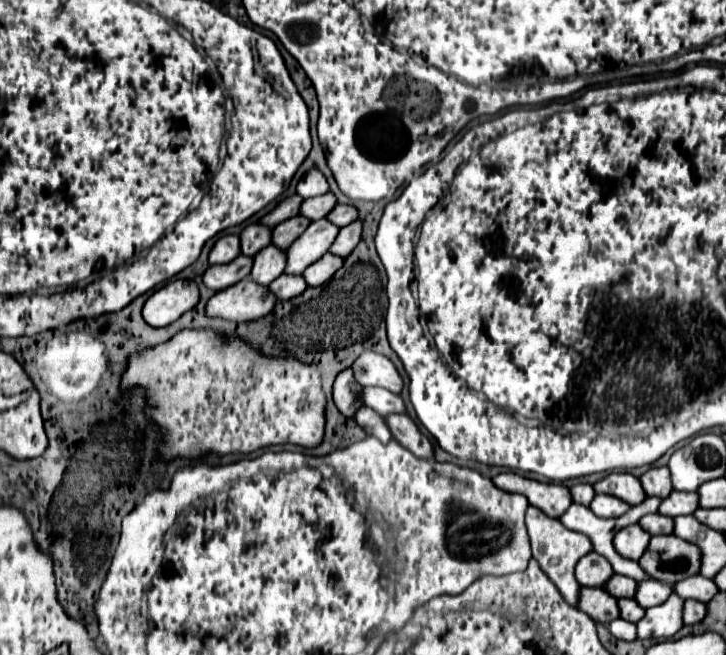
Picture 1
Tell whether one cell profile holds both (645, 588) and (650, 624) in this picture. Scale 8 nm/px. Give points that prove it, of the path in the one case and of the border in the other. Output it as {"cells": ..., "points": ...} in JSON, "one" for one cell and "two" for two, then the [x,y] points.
{"cells":"two","points":[[645,610],[655,605],[661,605],[674,592]]}

